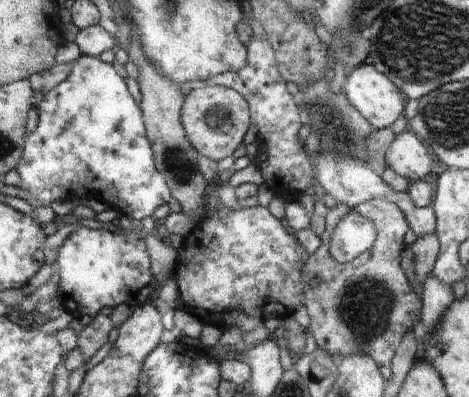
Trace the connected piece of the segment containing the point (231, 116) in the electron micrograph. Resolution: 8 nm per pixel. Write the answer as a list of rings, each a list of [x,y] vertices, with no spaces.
[[[205,85],[193,88],[183,97],[181,123],[189,143],[201,156],[221,161],[231,157],[233,151],[243,141],[243,135],[249,127],[249,109],[247,99],[238,90],[225,86]]]

